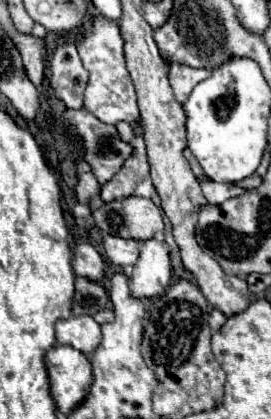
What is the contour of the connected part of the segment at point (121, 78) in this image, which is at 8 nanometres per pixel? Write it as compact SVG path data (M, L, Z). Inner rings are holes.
M95 18L91 32L83 38L83 42L77 44L77 52L83 60L85 70L89 72L89 86L85 90L85 108L107 124L117 124L119 120L127 120L131 124L137 122L139 110L135 100L135 88L125 68L123 40L117 22L107 18Z

